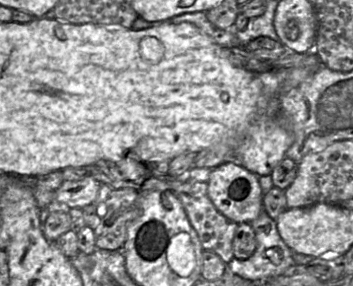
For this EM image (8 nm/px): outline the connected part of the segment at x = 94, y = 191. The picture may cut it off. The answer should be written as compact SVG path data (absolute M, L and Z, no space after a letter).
M89 174L77 181L63 181L55 191L55 204L66 209L82 209L95 202L100 186L101 183Z

